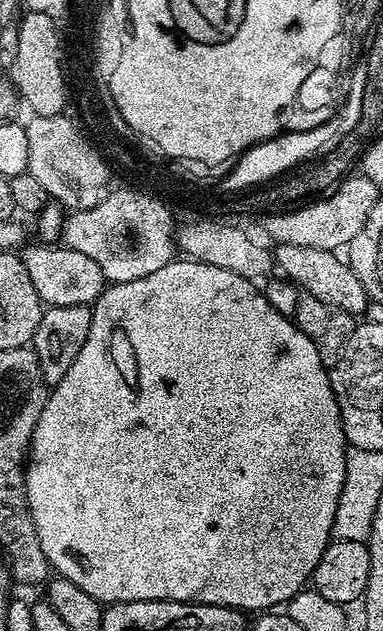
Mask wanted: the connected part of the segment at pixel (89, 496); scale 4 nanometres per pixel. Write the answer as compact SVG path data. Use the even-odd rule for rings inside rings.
M173 260L166 268L158 268L158 272L150 272L150 276L142 276L142 280L114 282L105 285L104 290L92 303L92 319L90 320L90 336L86 336L86 344L82 344L82 352L74 356L74 364L66 368L66 376L51 387L48 399L42 408L42 416L38 416L38 424L34 424L32 441L28 448L24 487L28 511L34 520L34 528L38 532L38 544L42 544L42 552L46 556L49 567L59 577L70 580L82 588L82 592L90 592L102 604L113 602L201 602L203 606L229 606L245 612L268 612L273 608L283 607L294 595L301 593L309 585L318 560L322 560L322 552L329 542L333 541L334 512L338 512L338 500L342 496L342 484L346 480L346 456L349 444L344 439L342 416L338 412L338 400L332 391L332 380L329 367L325 366L322 356L318 356L318 348L314 348L314 340L306 336L296 327L295 321L288 318L259 290L257 283L250 278L243 278L234 272L226 272L226 268L214 268L214 264L194 262L191 260Z

